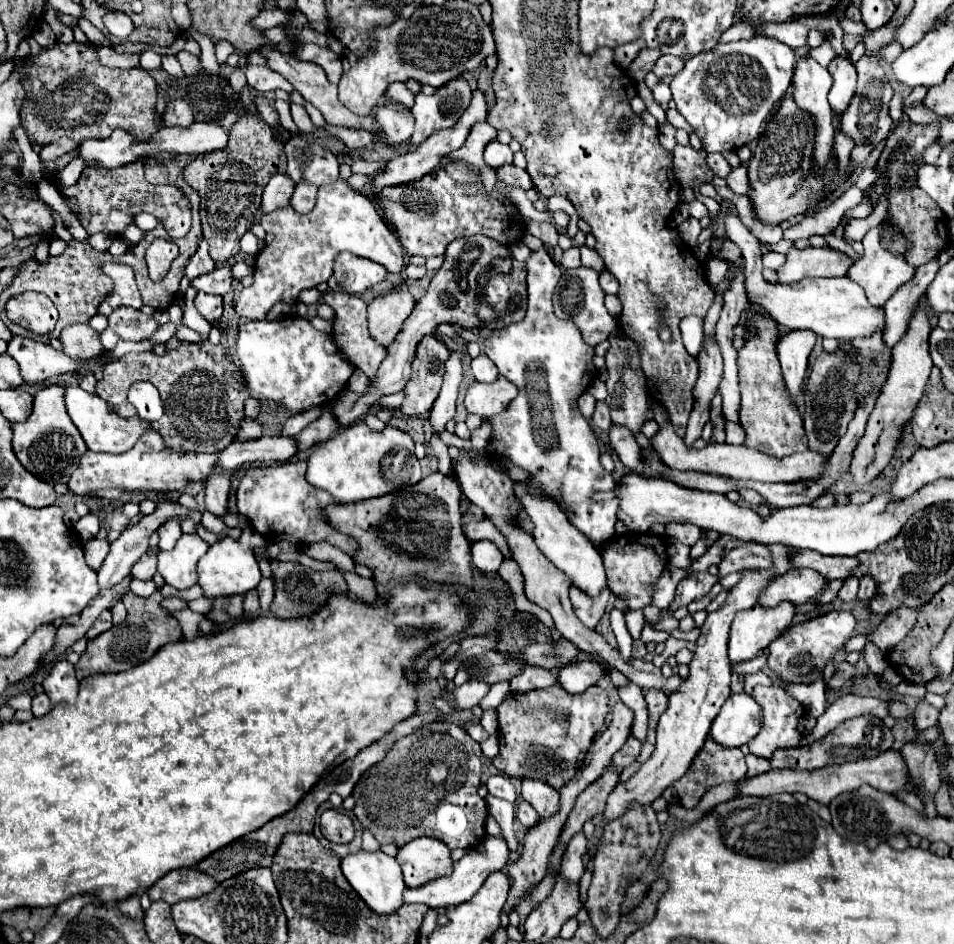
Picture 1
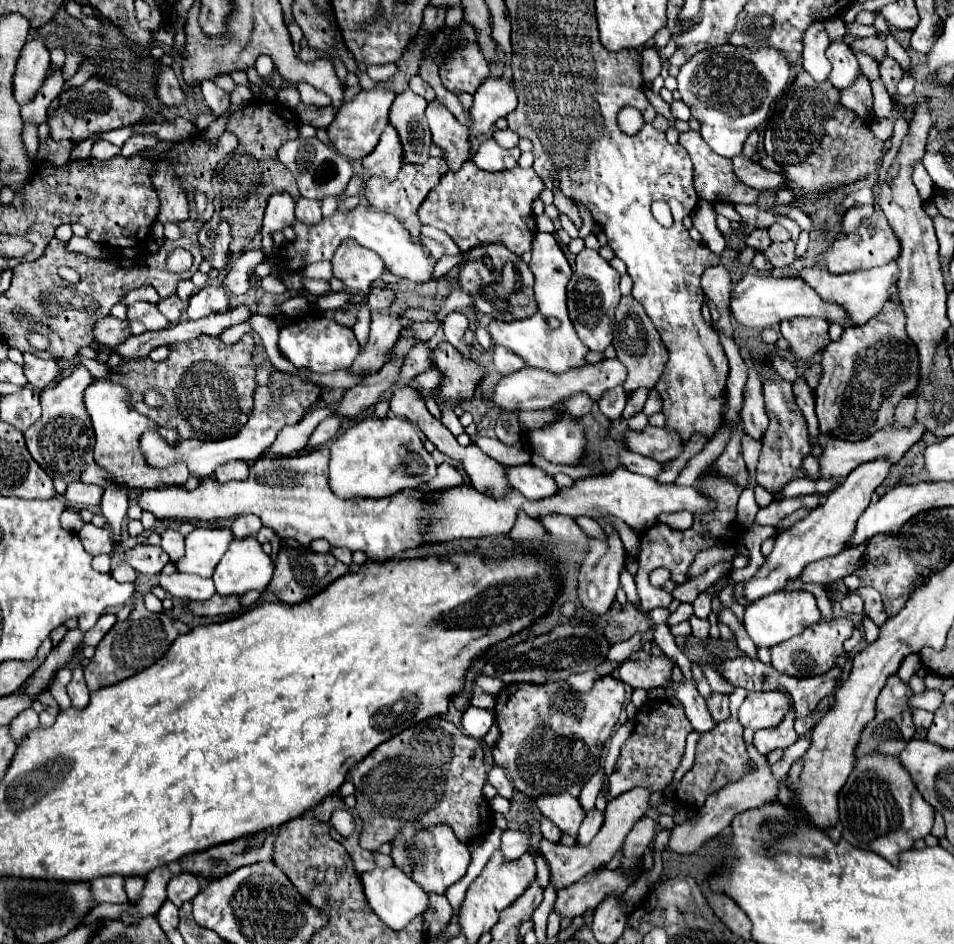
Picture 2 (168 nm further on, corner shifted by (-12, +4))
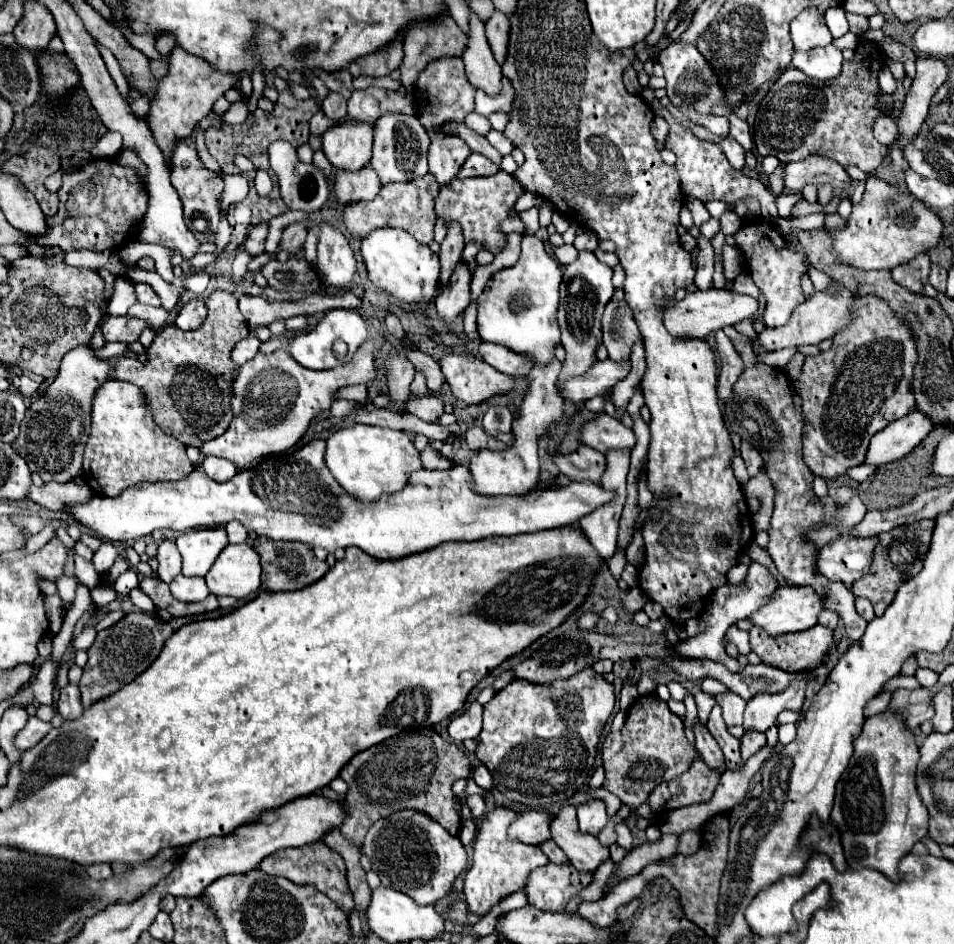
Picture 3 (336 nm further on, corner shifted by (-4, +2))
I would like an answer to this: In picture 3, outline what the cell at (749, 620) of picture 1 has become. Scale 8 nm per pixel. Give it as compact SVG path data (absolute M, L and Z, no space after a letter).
M779 587L775 597L757 609L749 619L763 627L769 635L805 631L817 625L817 615L823 611L823 601L813 587Z

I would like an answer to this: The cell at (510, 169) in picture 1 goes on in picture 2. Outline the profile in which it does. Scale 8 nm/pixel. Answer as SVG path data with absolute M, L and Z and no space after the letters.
M471 159L459 171L449 171L441 177L439 185L429 191L421 203L417 217L423 225L433 225L445 231L461 251L473 245L497 241L517 255L531 251L537 231L531 203L545 189L541 177L533 169L511 167L505 171L483 171Z

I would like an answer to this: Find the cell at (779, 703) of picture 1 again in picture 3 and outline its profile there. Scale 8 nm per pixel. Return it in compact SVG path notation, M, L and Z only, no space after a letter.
M747 731L747 733L741 737L741 757L743 757L743 761L747 761L751 755L755 755L765 743L767 743L765 733Z

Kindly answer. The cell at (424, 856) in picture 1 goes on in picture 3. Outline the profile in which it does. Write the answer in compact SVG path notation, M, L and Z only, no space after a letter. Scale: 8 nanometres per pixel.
M413 809L379 819L367 831L361 849L371 859L373 871L377 871L383 887L393 887L419 905L437 903L451 891L455 877L467 869L467 853L459 837L449 835L437 821Z

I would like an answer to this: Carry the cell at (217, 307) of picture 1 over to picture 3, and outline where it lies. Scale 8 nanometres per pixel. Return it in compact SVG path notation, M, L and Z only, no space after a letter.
M195 299L195 301L185 303L179 309L179 315L175 319L175 325L181 331L193 331L193 329L199 329L201 327L201 323L205 321L205 317L207 317L207 311L205 311L203 299Z

